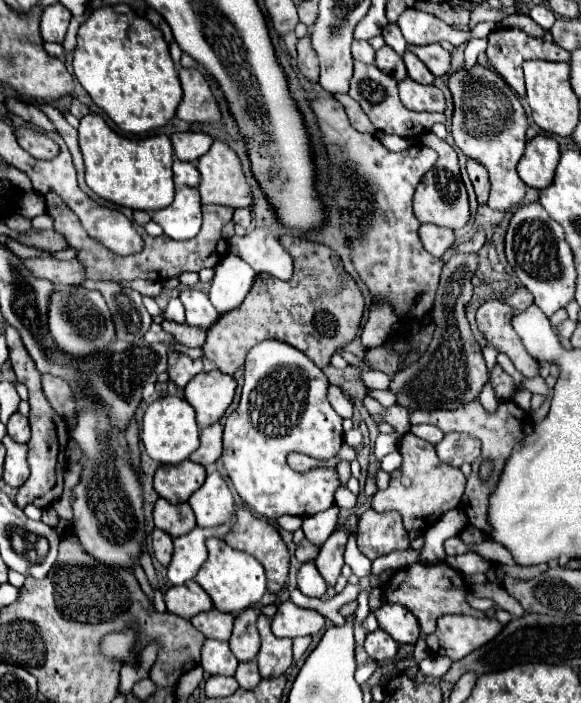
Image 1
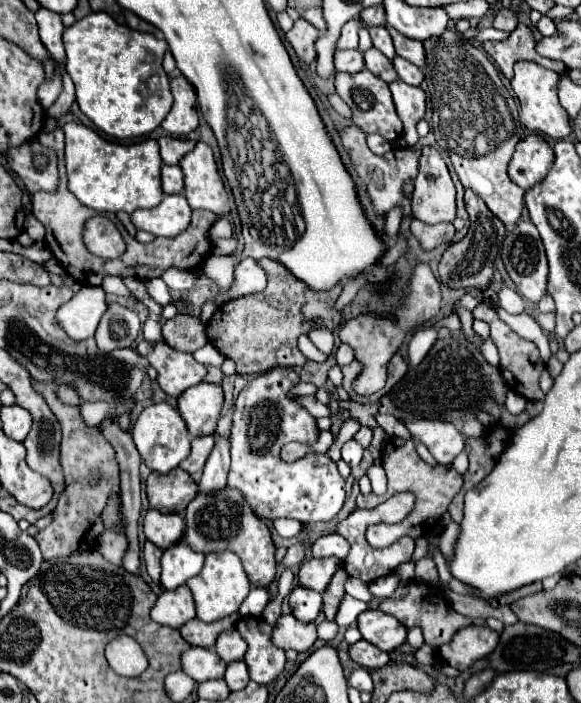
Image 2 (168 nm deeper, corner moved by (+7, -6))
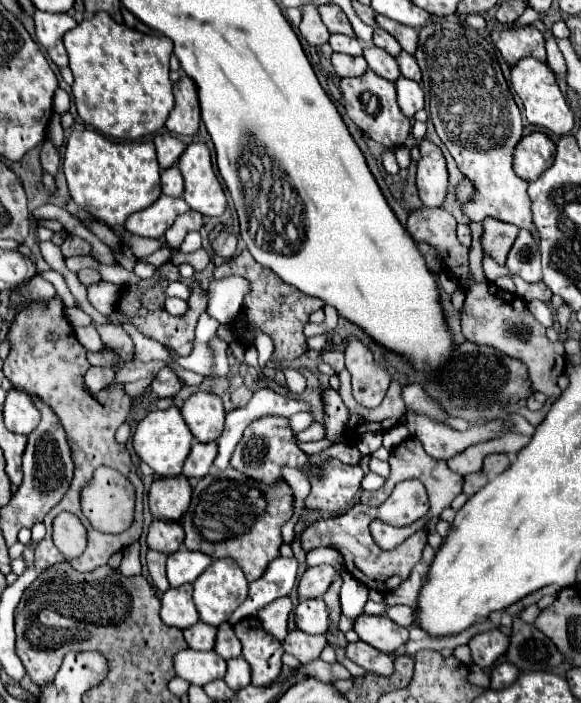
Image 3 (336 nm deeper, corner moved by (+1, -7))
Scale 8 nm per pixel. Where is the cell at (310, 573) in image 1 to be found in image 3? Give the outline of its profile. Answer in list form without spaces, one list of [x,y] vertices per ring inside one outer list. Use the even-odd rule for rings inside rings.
[[[305,599],[295,609],[297,629],[309,635],[323,635],[329,627],[329,613],[323,599]]]

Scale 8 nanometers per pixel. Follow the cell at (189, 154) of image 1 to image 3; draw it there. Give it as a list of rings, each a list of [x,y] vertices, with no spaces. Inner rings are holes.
[[[155,135],[153,143],[157,147],[157,161],[161,169],[169,169],[171,165],[175,165],[185,149],[185,143],[181,143],[177,137],[171,135]]]

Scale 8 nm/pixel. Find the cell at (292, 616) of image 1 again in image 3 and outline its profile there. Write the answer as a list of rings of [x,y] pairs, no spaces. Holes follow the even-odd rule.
[[[299,629],[291,631],[283,641],[283,649],[295,659],[299,659],[301,663],[309,663],[317,659],[325,645],[327,645],[327,639],[323,635],[307,635]]]

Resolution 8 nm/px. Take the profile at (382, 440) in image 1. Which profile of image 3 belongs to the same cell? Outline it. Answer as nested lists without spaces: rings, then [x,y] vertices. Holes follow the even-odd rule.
[[[369,471],[361,482],[361,487],[364,490],[372,491],[380,488],[385,482],[385,479],[376,473]]]

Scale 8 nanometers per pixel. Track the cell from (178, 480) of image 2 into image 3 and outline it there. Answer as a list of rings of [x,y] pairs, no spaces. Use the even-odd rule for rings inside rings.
[[[185,475],[155,479],[149,489],[149,509],[155,519],[179,521],[191,503],[191,485]]]

